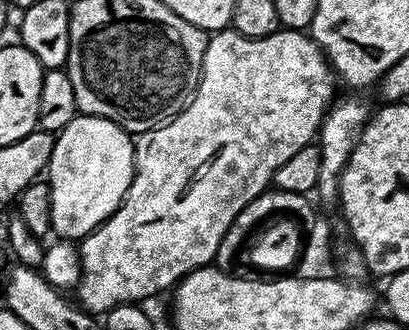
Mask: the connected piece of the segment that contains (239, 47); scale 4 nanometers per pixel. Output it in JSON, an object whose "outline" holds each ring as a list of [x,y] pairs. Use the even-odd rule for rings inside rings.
{"outline":[[[234,29],[214,32],[207,40],[201,77],[195,87],[195,94],[191,96],[191,102],[160,127],[155,127],[152,131],[144,131],[134,140],[135,176],[125,193],[122,205],[96,231],[86,235],[78,244],[80,257],[80,279],[77,286],[78,306],[88,313],[106,313],[115,307],[139,305],[144,302],[142,299],[151,299],[154,295],[161,294],[162,291],[170,292],[179,280],[184,279],[189,272],[196,271],[198,267],[214,264],[217,249],[221,245],[225,233],[229,233],[229,225],[233,225],[233,221],[237,221],[237,213],[241,213],[241,209],[245,209],[245,205],[249,205],[249,201],[253,201],[262,191],[268,190],[272,186],[277,169],[281,169],[281,165],[285,165],[285,161],[289,161],[289,157],[293,157],[293,153],[312,146],[313,140],[318,136],[319,126],[323,124],[323,118],[336,102],[335,83],[337,84],[337,76],[331,70],[327,56],[310,34],[280,29],[274,31],[269,37],[250,39],[237,33]]]}

